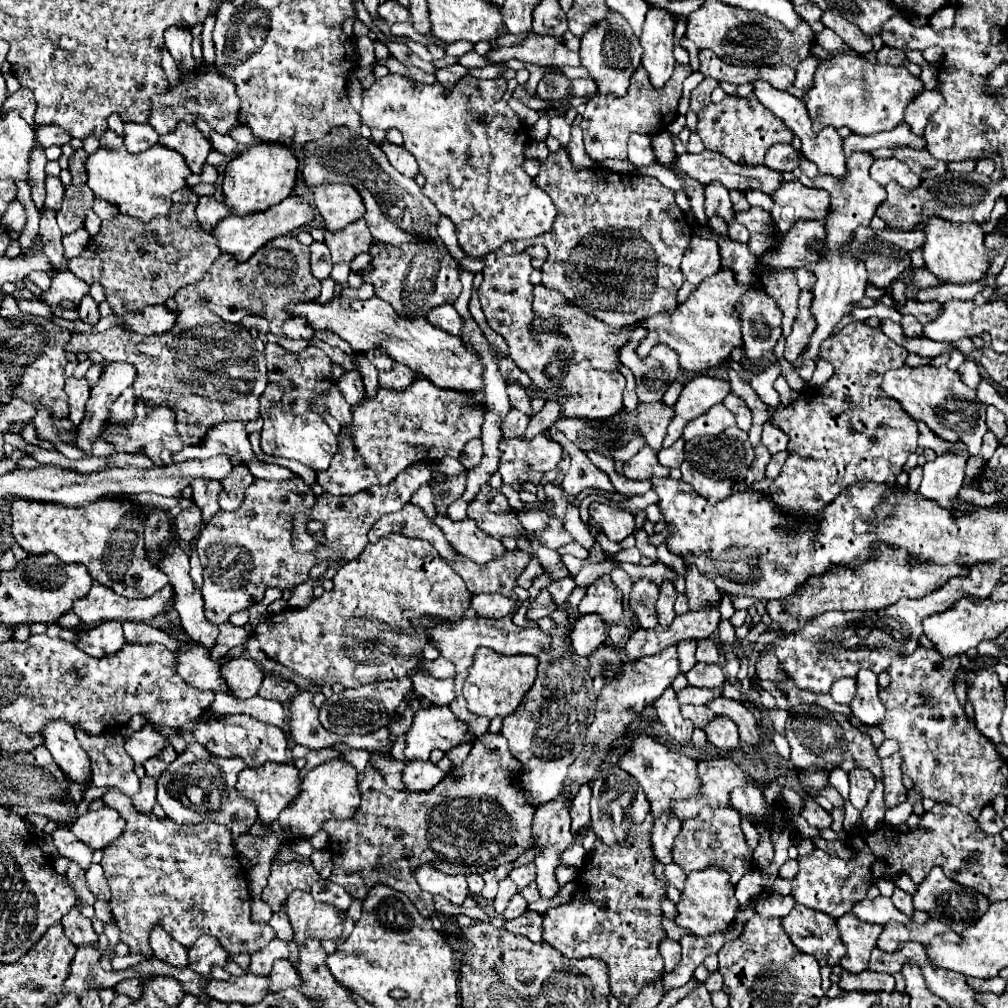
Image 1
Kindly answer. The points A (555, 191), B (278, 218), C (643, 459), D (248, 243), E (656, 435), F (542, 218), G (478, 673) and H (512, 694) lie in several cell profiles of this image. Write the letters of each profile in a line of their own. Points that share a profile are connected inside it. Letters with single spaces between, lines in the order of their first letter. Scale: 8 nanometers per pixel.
A
B D
C
E
F
G H

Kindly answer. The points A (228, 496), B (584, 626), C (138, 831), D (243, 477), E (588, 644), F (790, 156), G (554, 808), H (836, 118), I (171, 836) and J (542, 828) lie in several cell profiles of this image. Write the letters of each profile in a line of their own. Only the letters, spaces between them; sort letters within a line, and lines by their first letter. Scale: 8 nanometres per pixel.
A D
B E
C I
F
G J
H

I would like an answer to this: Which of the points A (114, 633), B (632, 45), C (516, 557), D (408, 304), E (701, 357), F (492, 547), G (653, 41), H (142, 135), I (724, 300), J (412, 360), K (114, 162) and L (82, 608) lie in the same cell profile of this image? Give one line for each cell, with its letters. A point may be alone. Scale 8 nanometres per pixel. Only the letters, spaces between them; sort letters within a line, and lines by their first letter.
A
B
C
D
E I
F
G
H
J
K
L

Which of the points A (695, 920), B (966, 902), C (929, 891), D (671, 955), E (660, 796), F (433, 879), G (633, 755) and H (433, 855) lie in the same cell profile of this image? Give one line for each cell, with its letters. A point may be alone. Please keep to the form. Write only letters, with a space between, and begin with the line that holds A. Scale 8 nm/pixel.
A
B C
D
E G
F
H

